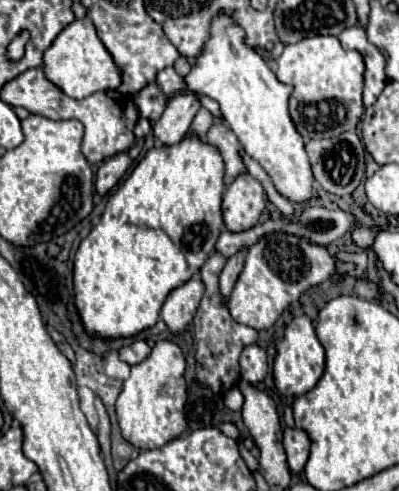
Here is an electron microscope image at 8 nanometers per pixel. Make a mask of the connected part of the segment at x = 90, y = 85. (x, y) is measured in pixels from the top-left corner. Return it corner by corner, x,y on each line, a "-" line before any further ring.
89,16
73,20
57,34
51,46
43,52
43,72
49,82
53,82
63,94
75,100
87,98
99,90
117,88
121,80
119,68
115,68
115,62
111,60
111,54
99,40

